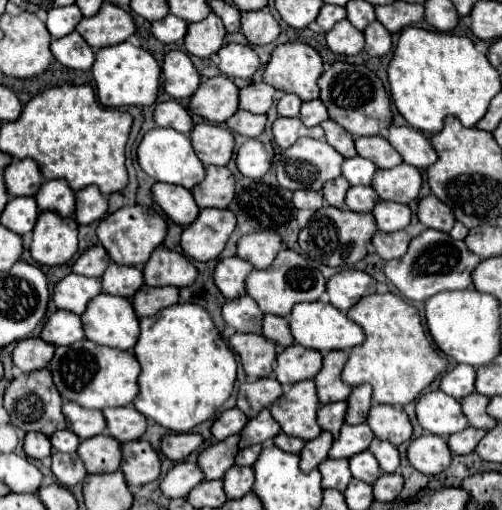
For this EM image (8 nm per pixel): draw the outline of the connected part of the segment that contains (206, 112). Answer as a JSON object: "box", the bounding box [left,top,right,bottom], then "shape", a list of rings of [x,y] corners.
{"box":[190,75,238,123],"shape":[[[224,75],[204,79],[190,97],[190,111],[212,121],[226,123],[238,109],[238,87]]]}

